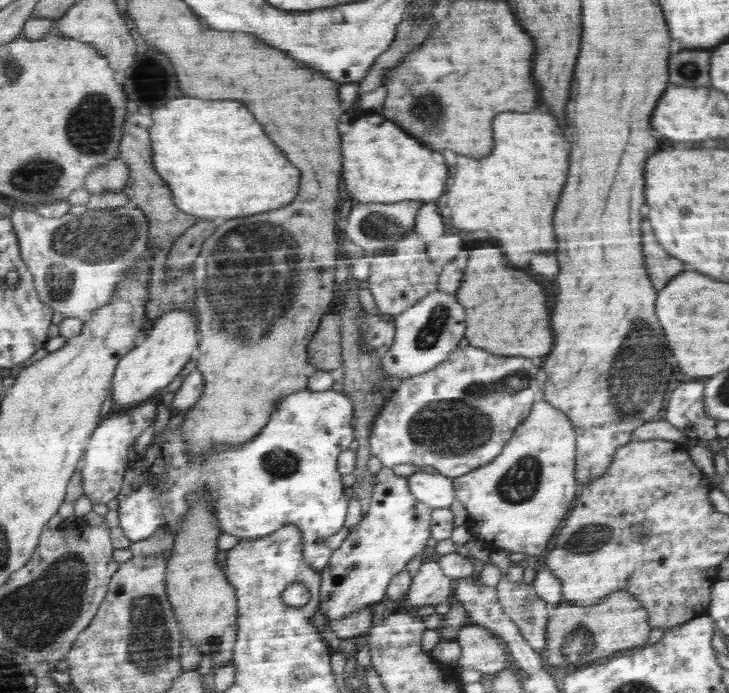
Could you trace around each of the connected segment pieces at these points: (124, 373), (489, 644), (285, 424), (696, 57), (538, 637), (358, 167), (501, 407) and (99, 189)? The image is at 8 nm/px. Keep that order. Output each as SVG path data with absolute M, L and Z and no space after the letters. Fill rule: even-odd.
M176 308L149 324L149 330L140 345L121 360L114 380L113 408L134 408L155 399L154 392L160 388L164 390L164 386L174 381L190 360L196 346L199 346L196 340L196 318L185 309Z
M474 624L467 625L459 631L456 641L461 649L460 659L456 661L463 670L474 669L484 674L495 674L504 670L504 664L506 664L506 654L500 650L498 640L496 640L494 636L490 636L486 628Z
M308 389L302 392L295 392L285 396L278 405L275 407L272 418L269 420L267 426L252 440L252 442L241 444L238 447L227 447L222 445L221 447L214 447L210 450L209 455L205 457L191 457L189 455L189 448L183 437L181 427L175 431L171 431L166 427L164 432L159 433L153 438L152 444L143 456L139 456L137 461L131 466L128 474L125 478L125 486L122 489L119 499L119 526L124 530L125 536L133 542L142 542L142 540L148 540L150 536L154 536L156 530L160 528L168 528L170 532L176 533L176 530L181 528L181 522L187 513L187 506L189 506L186 500L186 495L197 490L209 490L207 492L207 498L211 500L213 508L216 508L217 520L220 521L220 529L224 534L231 534L232 536L238 536L240 539L257 539L273 532L280 530L282 527L286 527L289 524L296 525L301 529L302 540L304 541L304 557L306 564L309 564L314 570L322 572L329 564L329 560L332 558L332 549L327 544L326 538L336 534L345 524L346 516L346 498L344 498L344 484L340 480L340 471L338 465L338 458L341 452L348 450L350 442L354 440L352 436L353 431L353 416L354 416L354 404L351 397L346 396L344 392L337 392L332 389L324 390L322 392L312 392ZM132 484L140 484L140 488L134 490Z
M684 50L670 58L670 82L678 86L708 86L710 84L710 52Z
M506 575L501 576L494 588L503 612L510 617L519 634L536 654L545 653L548 644L546 628L552 605L538 598L532 585L523 581L512 584L508 582Z
M374 112L372 116L358 118L350 128L344 128L342 136L342 152L345 153L346 170L343 172L346 190L352 192L352 198L359 203L401 203L402 201L432 202L444 194L448 180L448 166L438 164L434 160L434 152L424 148L420 142L404 134L396 122L388 122L388 118L378 116L382 112Z
M458 348L458 352L454 350L448 358L432 371L426 372L425 375L414 376L412 379L404 380L397 384L395 394L391 400L386 403L381 414L376 417L372 425L371 438L369 439L369 451L374 455L385 468L392 468L396 464L415 464L418 466L433 466L442 476L450 477L451 479L460 476L468 475L470 471L476 470L478 467L484 467L485 464L492 463L494 459L505 448L505 444L513 438L516 429L521 426L532 412L533 404L540 398L540 386L536 380L536 372L540 370L544 358L510 358L510 356L494 356L482 348Z
M120 156L119 158L114 158L110 165L104 165L104 167L90 174L86 188L92 194L122 192L130 178L130 166Z

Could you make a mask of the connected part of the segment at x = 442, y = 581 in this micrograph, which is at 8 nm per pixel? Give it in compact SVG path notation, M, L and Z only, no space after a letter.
M428 561L420 565L419 571L412 578L412 587L406 608L418 606L436 606L440 602L447 602L446 598L452 594L452 577L446 576L440 570L441 566L435 561Z

